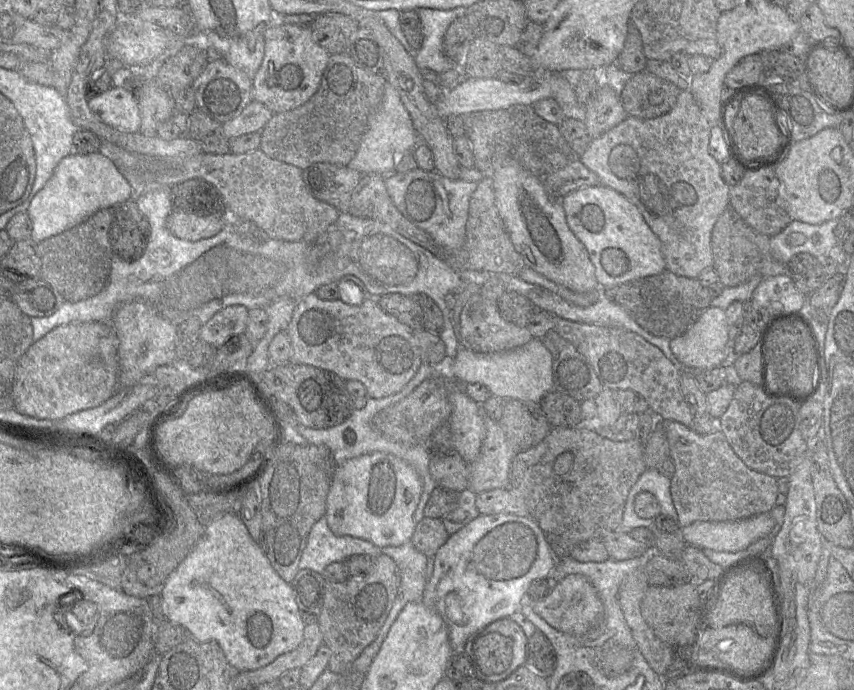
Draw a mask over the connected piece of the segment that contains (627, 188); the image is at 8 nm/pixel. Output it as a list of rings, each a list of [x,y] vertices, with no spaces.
[[[690,89],[682,90],[678,96],[676,105],[667,114],[652,119],[641,119],[633,116],[628,116],[617,126],[603,133],[599,137],[593,138],[588,149],[582,156],[579,157],[580,161],[588,169],[597,174],[600,179],[600,185],[618,191],[639,209],[645,221],[652,229],[652,231],[658,236],[661,242],[661,252],[666,262],[666,269],[676,275],[688,278],[698,279],[699,275],[704,270],[713,267],[713,255],[711,249],[712,230],[719,216],[725,210],[727,210],[730,204],[730,187],[724,182],[721,176],[721,164],[717,162],[709,153],[711,128],[712,125],[703,115],[701,107]]]

